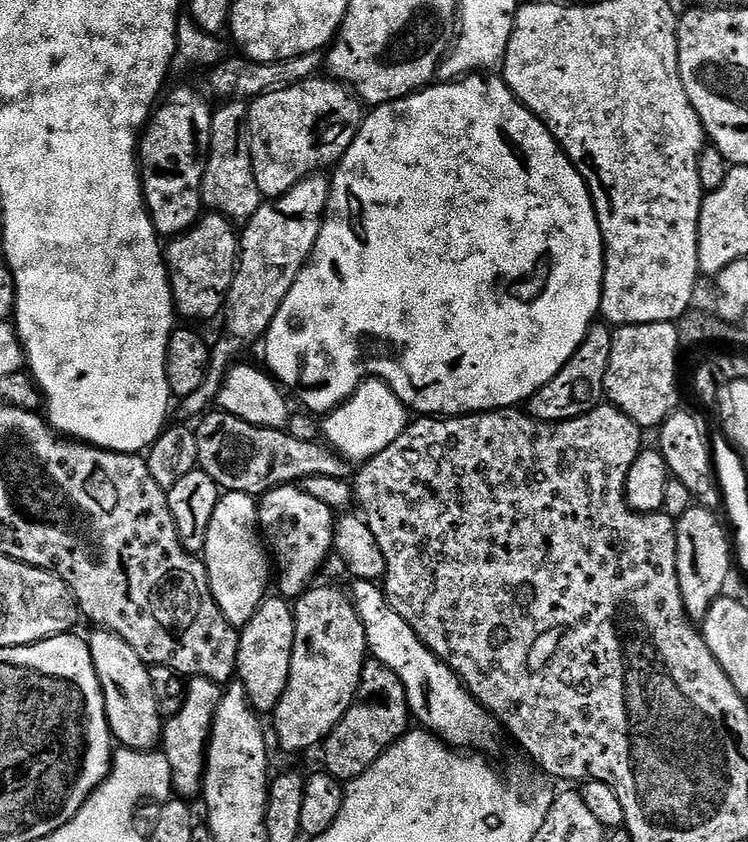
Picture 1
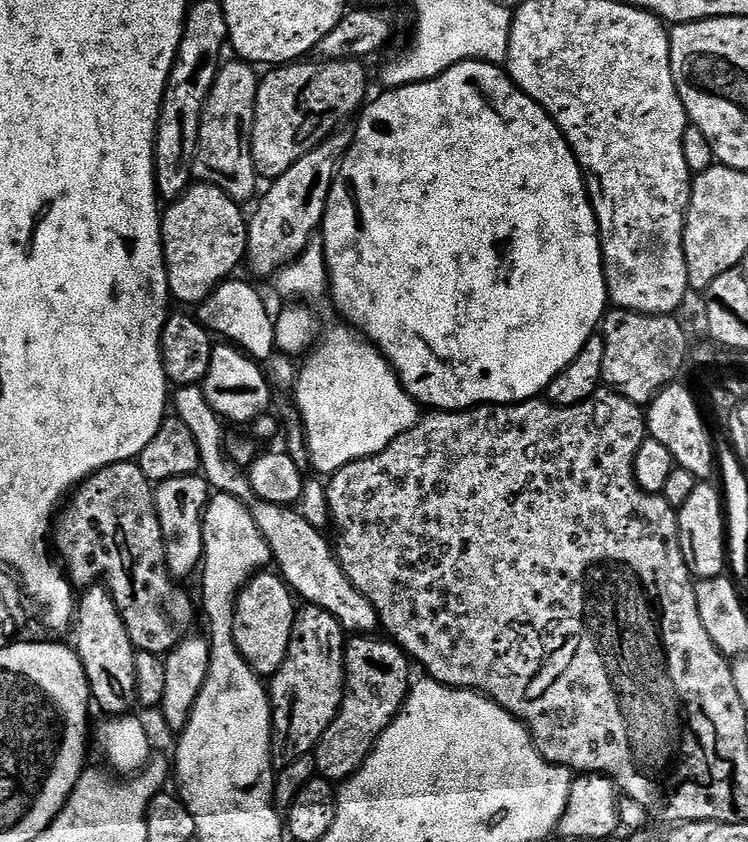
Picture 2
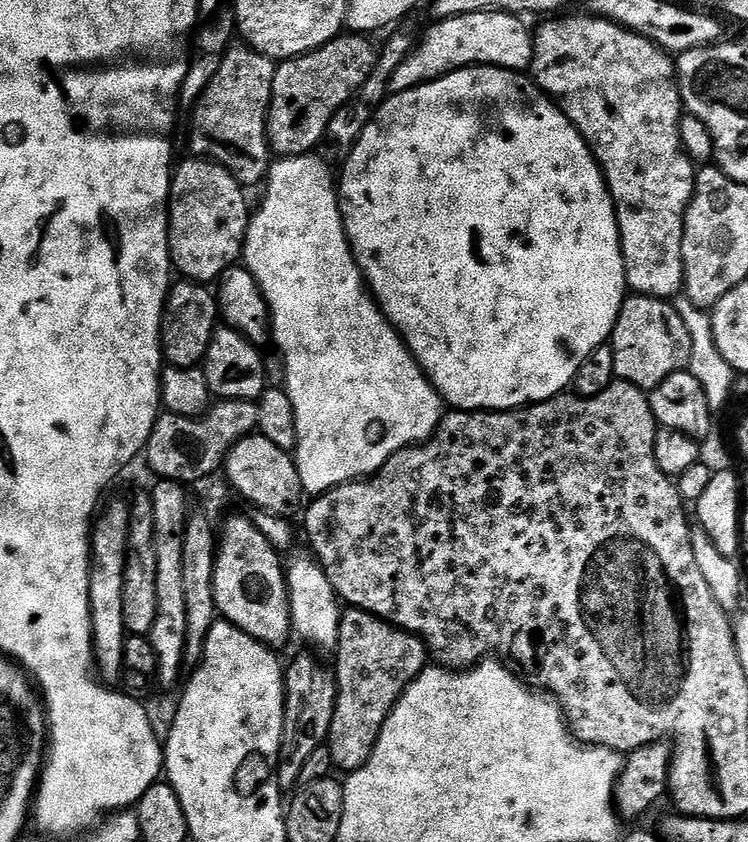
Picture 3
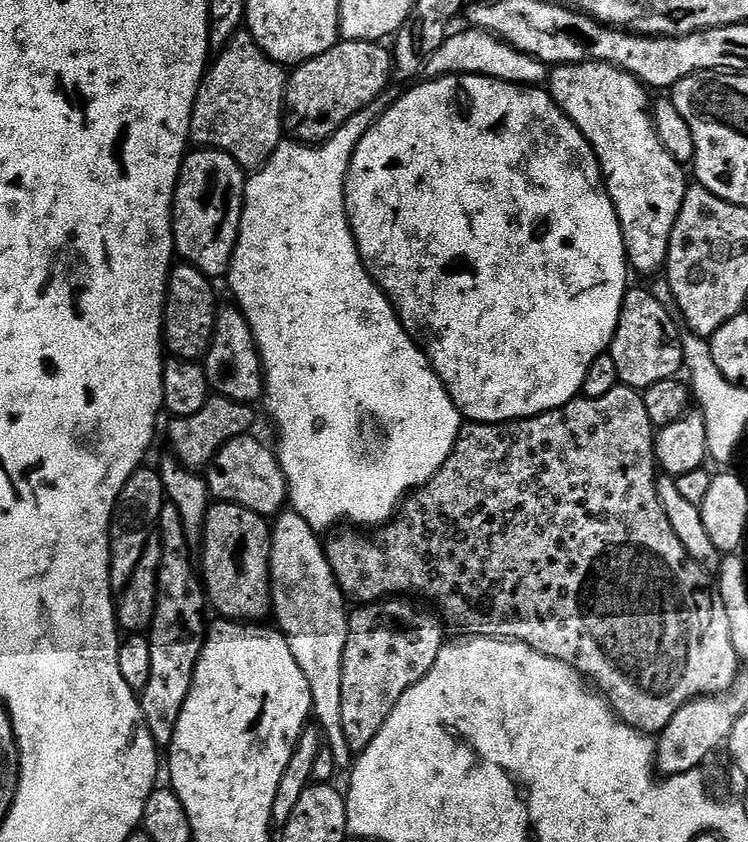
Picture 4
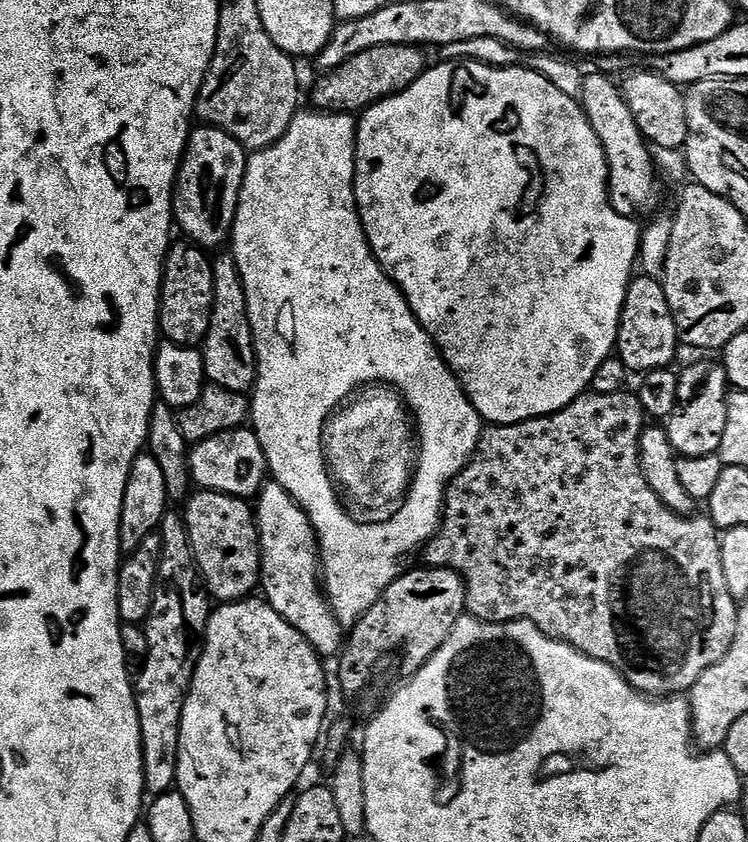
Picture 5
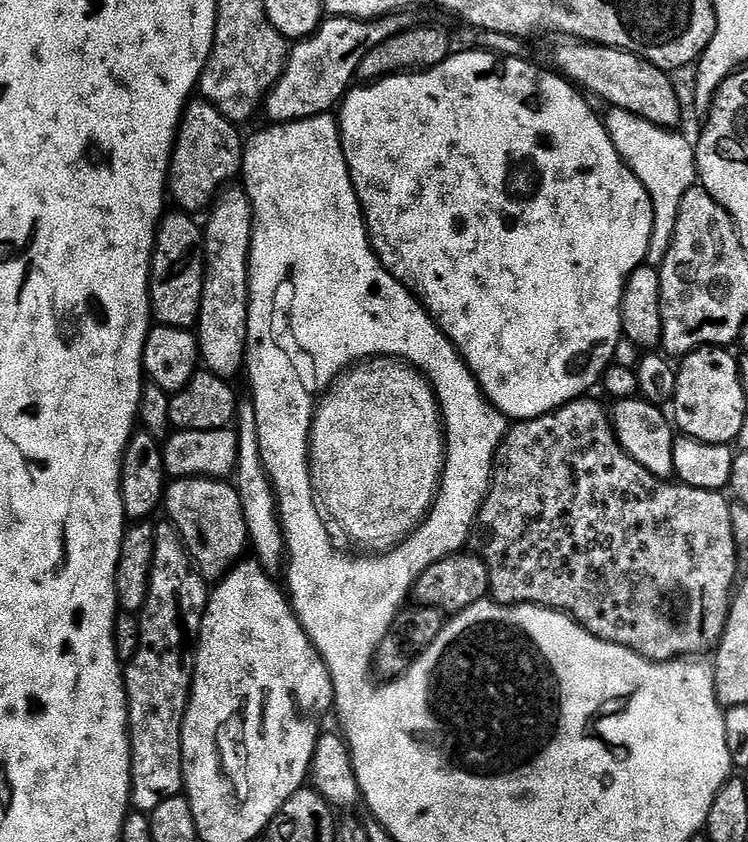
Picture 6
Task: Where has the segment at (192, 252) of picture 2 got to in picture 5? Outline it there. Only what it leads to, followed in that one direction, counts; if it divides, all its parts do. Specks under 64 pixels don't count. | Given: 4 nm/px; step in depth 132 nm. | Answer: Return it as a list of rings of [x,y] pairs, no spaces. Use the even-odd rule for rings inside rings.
[[[211,126],[193,127],[188,133],[188,144],[184,148],[184,158],[180,161],[180,171],[176,173],[176,186],[172,190],[172,214],[177,229],[185,232],[187,239],[205,250],[213,250],[219,244],[227,245],[232,235],[232,223],[236,217],[236,203],[240,197],[240,187],[246,174],[249,153],[230,134]]]

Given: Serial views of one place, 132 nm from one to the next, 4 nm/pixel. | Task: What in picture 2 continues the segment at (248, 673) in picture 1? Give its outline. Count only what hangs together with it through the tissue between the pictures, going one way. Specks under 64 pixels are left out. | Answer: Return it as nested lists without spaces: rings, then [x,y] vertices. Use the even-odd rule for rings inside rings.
[[[257,575],[240,593],[239,599],[236,600],[236,617],[232,631],[242,658],[246,658],[246,662],[261,678],[275,676],[288,659],[288,651],[292,645],[292,631],[296,628],[298,615],[298,604],[292,589],[279,575],[268,575]]]

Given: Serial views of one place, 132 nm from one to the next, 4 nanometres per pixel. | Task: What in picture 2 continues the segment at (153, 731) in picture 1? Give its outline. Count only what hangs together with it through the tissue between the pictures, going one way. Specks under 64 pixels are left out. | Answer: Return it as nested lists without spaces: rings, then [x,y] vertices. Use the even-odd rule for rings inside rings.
[[[93,586],[78,600],[78,621],[74,626],[74,647],[86,670],[88,685],[97,709],[101,708],[112,718],[120,718],[132,707],[137,707],[136,653],[130,634],[124,625],[122,614],[112,593],[104,586]]]

